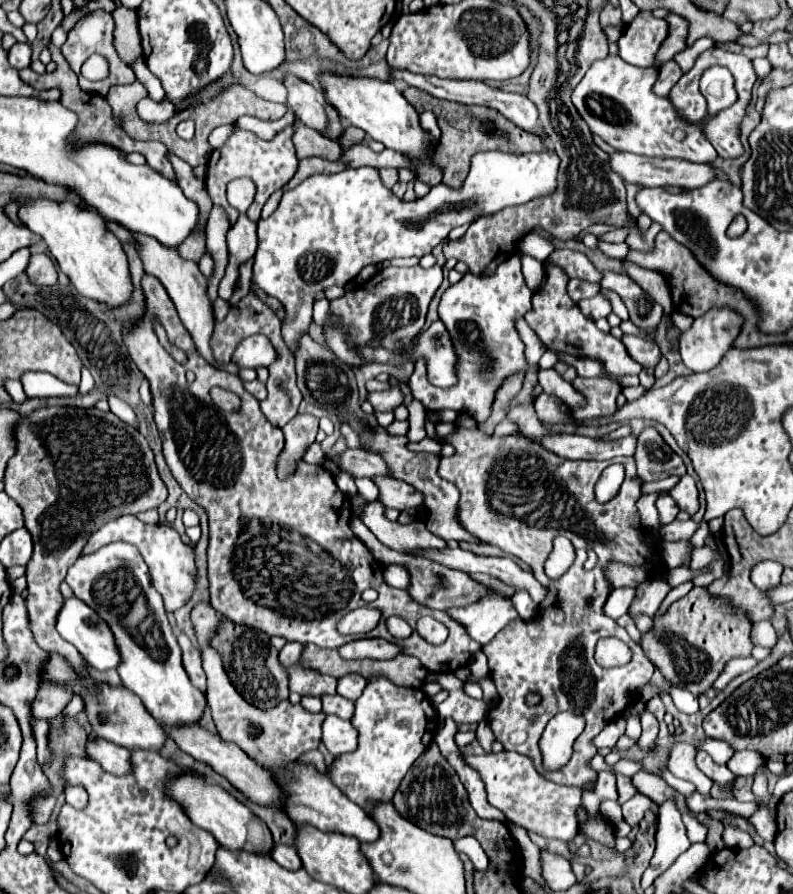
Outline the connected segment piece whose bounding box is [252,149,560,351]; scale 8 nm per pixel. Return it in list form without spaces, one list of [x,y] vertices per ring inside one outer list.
[[[554,151],[542,153],[478,153],[472,157],[470,173],[464,181],[462,189],[450,189],[442,183],[432,187],[430,193],[416,201],[402,201],[390,189],[386,189],[380,181],[378,169],[374,167],[358,167],[344,169],[332,175],[310,175],[296,189],[286,191],[278,209],[272,217],[258,221],[258,251],[254,255],[254,283],[264,289],[268,295],[282,301],[286,309],[286,319],[282,323],[284,341],[292,351],[296,351],[296,339],[308,331],[312,321],[312,303],[316,293],[324,291],[330,285],[344,287],[350,283],[366,265],[382,263],[396,257],[422,257],[430,253],[438,243],[448,239],[450,229],[464,225],[476,217],[496,213],[504,207],[522,205],[536,197],[548,195],[556,189],[558,175],[558,155]]]

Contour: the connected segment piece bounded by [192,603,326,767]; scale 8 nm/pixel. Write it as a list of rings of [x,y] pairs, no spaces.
[[[200,603],[192,611],[192,623],[196,629],[198,641],[202,645],[202,661],[204,661],[204,671],[208,677],[206,699],[212,709],[212,717],[214,717],[218,735],[224,741],[236,743],[242,751],[246,751],[248,757],[252,757],[256,763],[266,765],[266,767],[280,767],[288,761],[298,759],[302,753],[306,753],[310,749],[318,749],[318,745],[322,741],[322,723],[326,719],[324,713],[310,713],[300,705],[292,705],[290,701],[282,701],[274,709],[264,711],[264,709],[252,707],[232,687],[232,683],[228,681],[228,675],[220,663],[220,655],[216,655],[216,651],[210,647],[210,639],[216,633],[218,621],[220,621],[218,613],[208,603]]]

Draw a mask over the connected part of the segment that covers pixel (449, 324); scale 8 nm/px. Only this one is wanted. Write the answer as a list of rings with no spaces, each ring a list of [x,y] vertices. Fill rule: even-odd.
[[[512,255],[506,261],[502,261],[498,265],[498,269],[488,275],[488,277],[476,277],[476,275],[464,275],[464,279],[456,285],[450,285],[444,295],[442,301],[438,305],[438,313],[442,323],[446,325],[452,345],[456,349],[456,375],[458,381],[454,387],[434,387],[432,383],[428,383],[426,377],[426,361],[418,359],[416,367],[414,367],[414,375],[410,377],[410,391],[412,397],[418,399],[428,411],[438,411],[438,409],[452,409],[456,413],[464,413],[476,419],[476,423],[484,423],[490,413],[492,413],[492,403],[496,397],[496,391],[502,387],[502,383],[514,375],[514,373],[526,373],[528,371],[528,361],[524,355],[524,343],[514,327],[514,319],[524,315],[530,309],[530,299],[532,299],[532,291],[526,287],[524,283],[524,275],[520,271],[520,255]]]

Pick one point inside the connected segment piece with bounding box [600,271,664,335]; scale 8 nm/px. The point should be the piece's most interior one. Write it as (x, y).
(644, 311)

